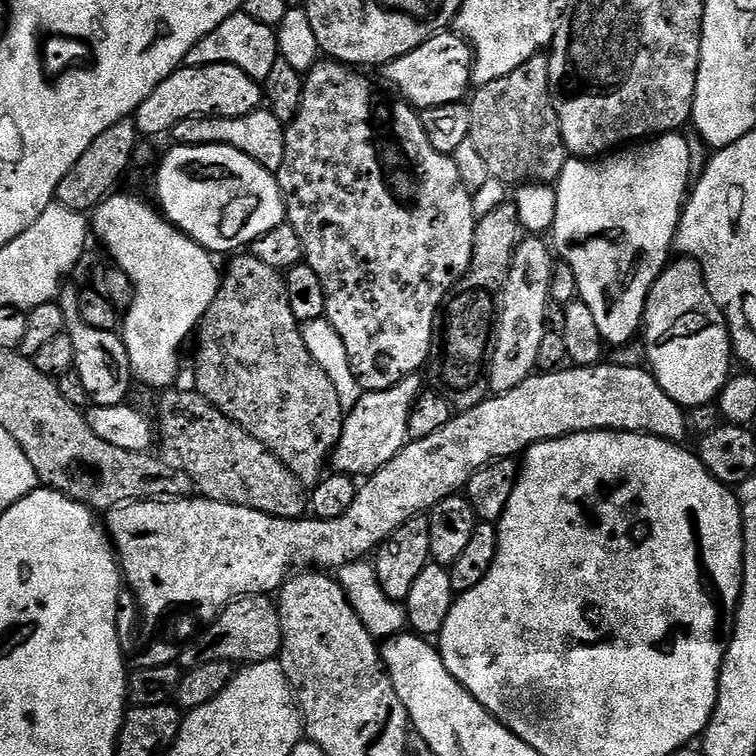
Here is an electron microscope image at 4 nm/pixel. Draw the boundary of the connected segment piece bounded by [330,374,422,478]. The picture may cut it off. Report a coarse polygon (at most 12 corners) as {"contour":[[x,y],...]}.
{"contour":[[413,374],[364,392],[330,457],[367,478],[409,443],[422,392]]}

